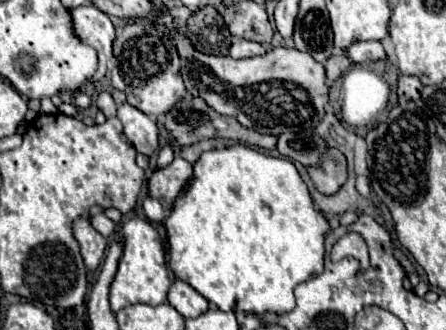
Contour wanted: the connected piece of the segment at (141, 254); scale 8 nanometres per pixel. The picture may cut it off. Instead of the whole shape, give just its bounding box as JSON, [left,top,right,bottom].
[110,217,170,313]

